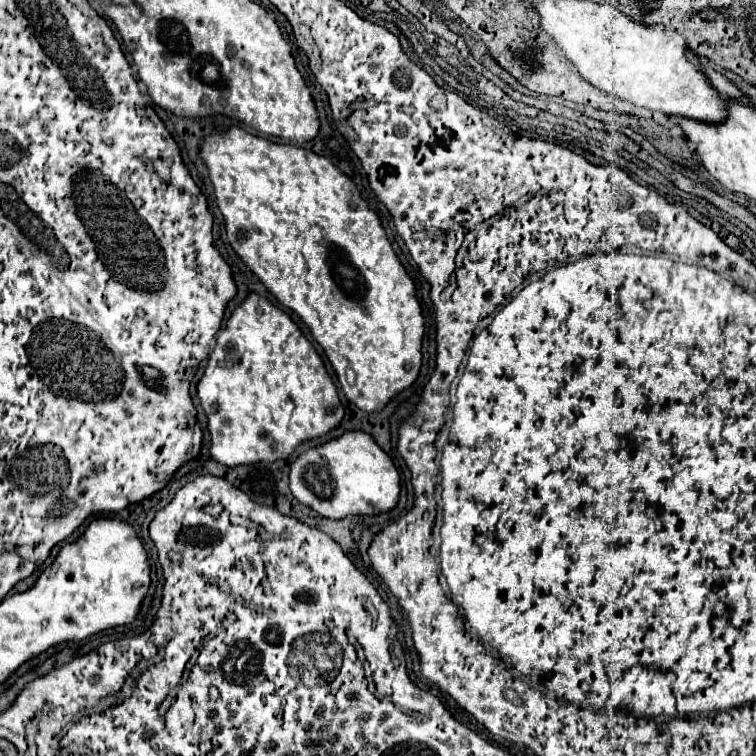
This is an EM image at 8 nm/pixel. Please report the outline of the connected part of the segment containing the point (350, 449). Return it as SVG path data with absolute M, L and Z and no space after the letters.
M348 431L338 439L332 439L320 447L312 447L302 453L290 471L290 491L306 507L328 519L344 519L350 515L378 515L388 513L398 505L400 499L400 475L392 459L376 445L376 441L362 431Z

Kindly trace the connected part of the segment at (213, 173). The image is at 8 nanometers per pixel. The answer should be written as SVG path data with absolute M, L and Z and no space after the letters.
M230 127L226 133L206 135L200 155L202 155L202 159L204 159L204 163L210 171L210 179L212 179L214 193L216 193L216 203L218 203L218 209L222 211L222 215L224 215L226 233L228 233L228 241L230 241L232 249L260 277L260 281L274 293L274 297L280 301L280 305L292 309L304 321L304 325L310 329L316 343L324 349L330 365L334 367L338 381L340 381L340 387L342 387L344 395L348 397L348 401L354 403L358 409L366 411L368 415L380 413L398 393L408 389L420 373L424 317L422 317L420 303L416 299L414 283L408 277L402 263L398 261L378 215L368 207L368 203L362 199L358 187L354 185L354 181L348 175L344 175L330 159L316 155L310 149L302 149L302 147L294 147L294 145L274 145L272 141L254 137L240 127Z

